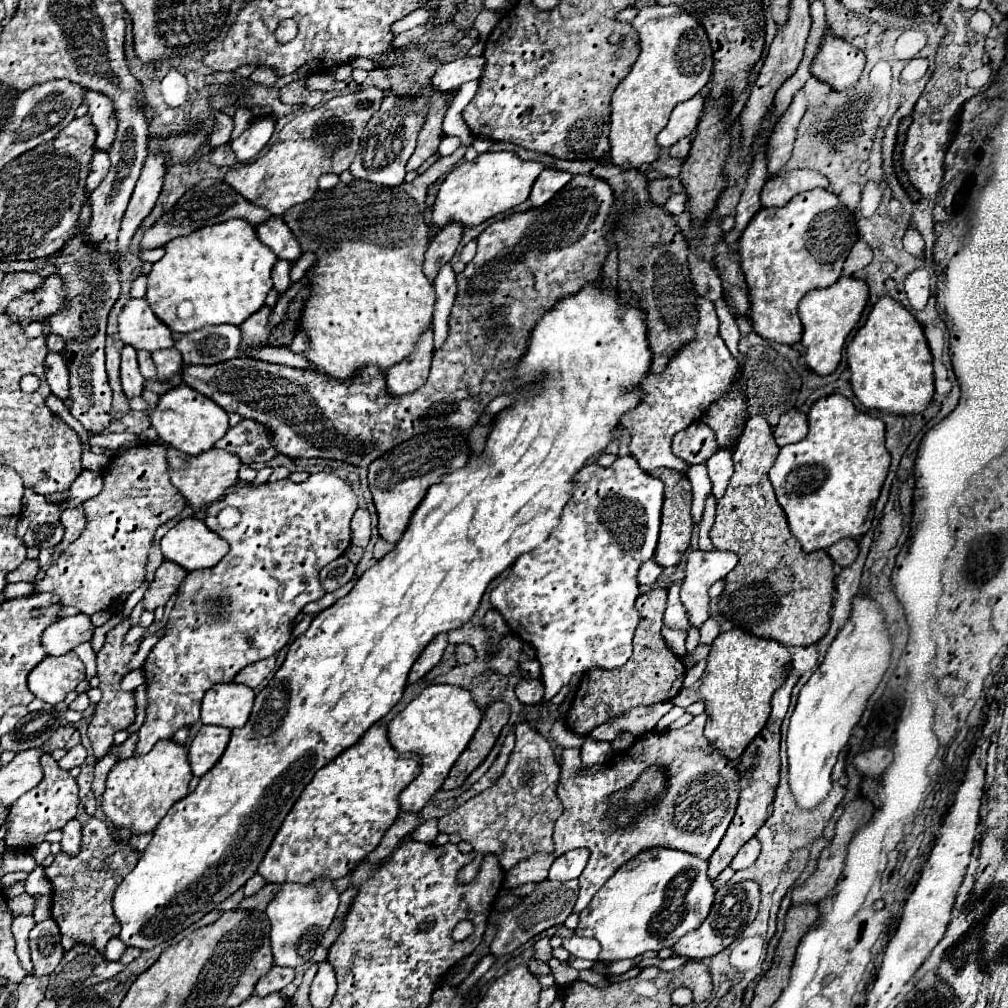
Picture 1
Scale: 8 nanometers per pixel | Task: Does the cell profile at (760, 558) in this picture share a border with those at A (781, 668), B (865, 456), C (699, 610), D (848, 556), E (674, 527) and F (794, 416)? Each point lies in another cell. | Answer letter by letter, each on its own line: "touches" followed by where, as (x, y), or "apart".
A: touches (762, 637)
B: touches (784, 510)
C: touches (734, 553)
D: touches (830, 557)
E: apart
F: touches (774, 438)

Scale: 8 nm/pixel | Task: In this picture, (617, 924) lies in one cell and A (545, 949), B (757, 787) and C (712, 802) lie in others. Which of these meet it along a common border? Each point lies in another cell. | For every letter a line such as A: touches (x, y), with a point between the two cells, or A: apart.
A: apart
B: touches (707, 872)
C: touches (634, 857)

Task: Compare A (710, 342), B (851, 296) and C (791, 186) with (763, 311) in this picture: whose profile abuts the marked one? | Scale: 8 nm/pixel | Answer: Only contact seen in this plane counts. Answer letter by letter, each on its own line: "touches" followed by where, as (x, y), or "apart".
A: apart
B: touches (802, 298)
C: touches (796, 195)

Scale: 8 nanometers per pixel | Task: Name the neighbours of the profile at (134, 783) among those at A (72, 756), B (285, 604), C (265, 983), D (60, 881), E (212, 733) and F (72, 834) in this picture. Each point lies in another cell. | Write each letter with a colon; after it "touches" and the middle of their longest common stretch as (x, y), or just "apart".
A: apart
B: touches (152, 747)
C: apart
D: touches (114, 829)
E: touches (189, 763)
F: apart

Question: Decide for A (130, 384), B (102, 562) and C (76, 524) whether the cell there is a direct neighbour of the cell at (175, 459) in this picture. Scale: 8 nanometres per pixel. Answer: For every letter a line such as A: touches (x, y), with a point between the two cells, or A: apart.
A: apart
B: touches (170, 480)
C: apart

